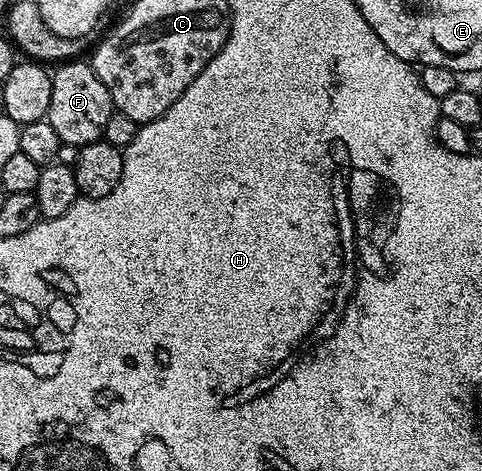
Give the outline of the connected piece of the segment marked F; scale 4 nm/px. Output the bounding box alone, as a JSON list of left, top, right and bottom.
[48,61,113,148]

